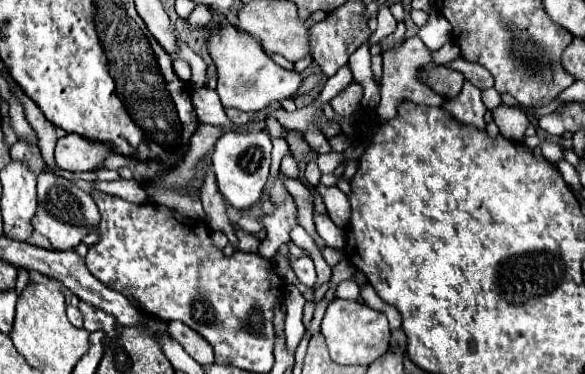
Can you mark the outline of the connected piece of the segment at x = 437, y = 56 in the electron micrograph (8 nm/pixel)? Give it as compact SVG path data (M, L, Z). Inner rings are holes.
M449 41L441 49L431 51L431 57L433 57L433 63L437 63L437 65L445 65L445 63L457 59L459 57L459 45L457 45L457 41Z

